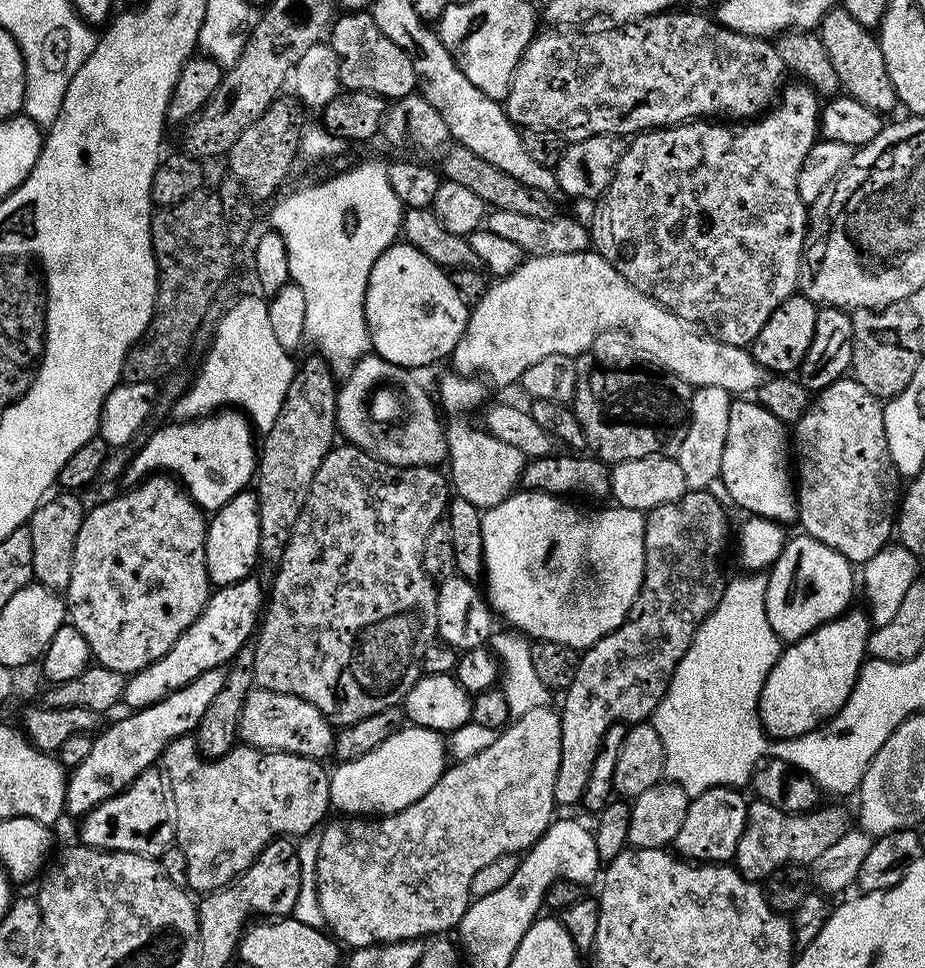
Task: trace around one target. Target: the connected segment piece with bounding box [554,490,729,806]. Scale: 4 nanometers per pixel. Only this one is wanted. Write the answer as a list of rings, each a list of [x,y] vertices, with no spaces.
[[[689,490],[681,500],[666,502],[647,512],[644,518],[644,577],[624,621],[592,647],[583,649],[574,682],[563,689],[564,705],[559,705],[560,741],[558,778],[554,778],[557,805],[579,805],[586,782],[594,770],[594,758],[610,726],[643,724],[656,711],[666,694],[678,662],[690,650],[696,632],[724,597],[724,551],[728,548],[729,509],[708,490]]]

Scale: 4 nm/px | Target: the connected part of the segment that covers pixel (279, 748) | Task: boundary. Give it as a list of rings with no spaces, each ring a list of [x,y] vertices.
[[[253,687],[246,694],[246,702],[242,706],[242,718],[240,719],[239,739],[247,747],[261,748],[264,752],[289,752],[299,756],[309,756],[311,760],[323,761],[324,755],[331,753],[334,748],[333,721],[320,713],[310,702],[306,702],[297,696],[291,696],[288,692],[271,692],[265,688]]]

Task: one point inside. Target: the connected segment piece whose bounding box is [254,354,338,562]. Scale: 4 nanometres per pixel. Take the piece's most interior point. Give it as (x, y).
(305, 430)

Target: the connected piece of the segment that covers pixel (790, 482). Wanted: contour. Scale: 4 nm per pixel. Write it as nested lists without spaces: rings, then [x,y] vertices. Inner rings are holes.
[[[748,398],[737,399],[730,410],[730,426],[726,434],[726,450],[722,450],[720,480],[729,491],[733,505],[745,508],[752,516],[760,516],[763,520],[774,520],[781,526],[788,526],[791,520],[793,523],[797,519],[798,496],[794,491],[794,476],[790,471],[790,436],[784,432],[787,432],[785,425],[761,404]]]

